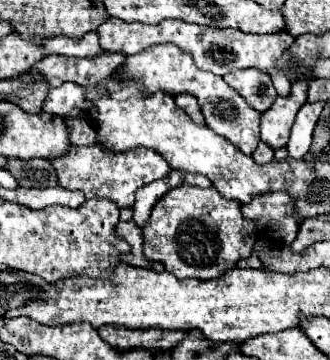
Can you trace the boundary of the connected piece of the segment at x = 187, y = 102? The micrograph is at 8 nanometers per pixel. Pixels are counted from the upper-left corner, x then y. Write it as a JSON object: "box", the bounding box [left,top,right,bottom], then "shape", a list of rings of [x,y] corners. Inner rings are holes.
{"box":[175,93,205,125],"shape":[[[179,93],[179,95],[175,95],[175,103],[177,103],[187,115],[191,115],[191,119],[193,119],[195,123],[203,123],[203,125],[205,125],[203,113],[201,113],[199,103],[197,103],[197,99],[195,99],[193,95],[189,95],[189,93]]]}

